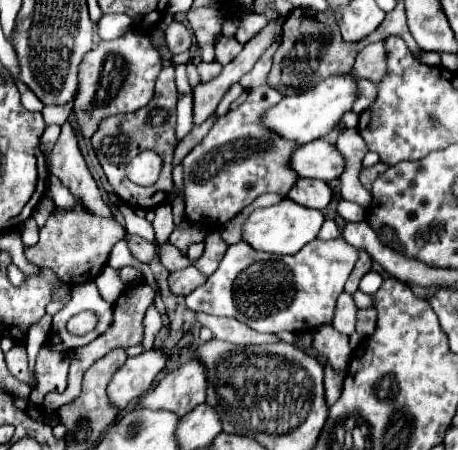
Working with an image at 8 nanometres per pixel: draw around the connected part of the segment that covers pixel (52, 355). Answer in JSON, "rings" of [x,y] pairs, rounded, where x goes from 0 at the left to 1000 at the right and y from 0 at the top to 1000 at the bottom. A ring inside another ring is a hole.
{"rings":[[[92,764],[83,796],[79,796],[79,844],[83,862],[70,871],[66,889],[92,902],[96,880],[105,871],[140,871],[144,867],[144,840],[148,840],[148,787],[109,778],[105,764]]]}

